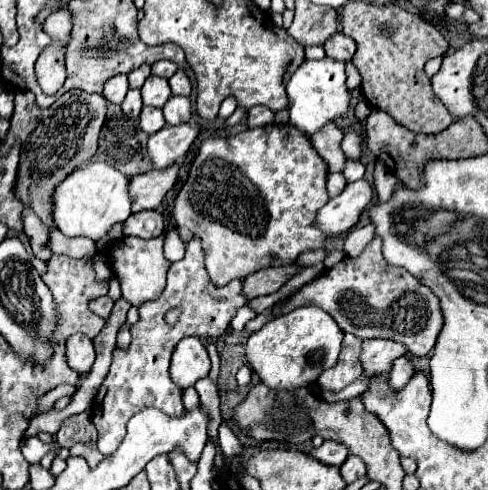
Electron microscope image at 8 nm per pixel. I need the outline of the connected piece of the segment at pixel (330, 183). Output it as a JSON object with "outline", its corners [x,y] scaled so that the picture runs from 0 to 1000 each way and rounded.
{"outline":[[[674,355],[670,359],[670,392],[674,392],[674,404],[686,404],[703,384],[707,384],[711,367],[703,355]]]}

